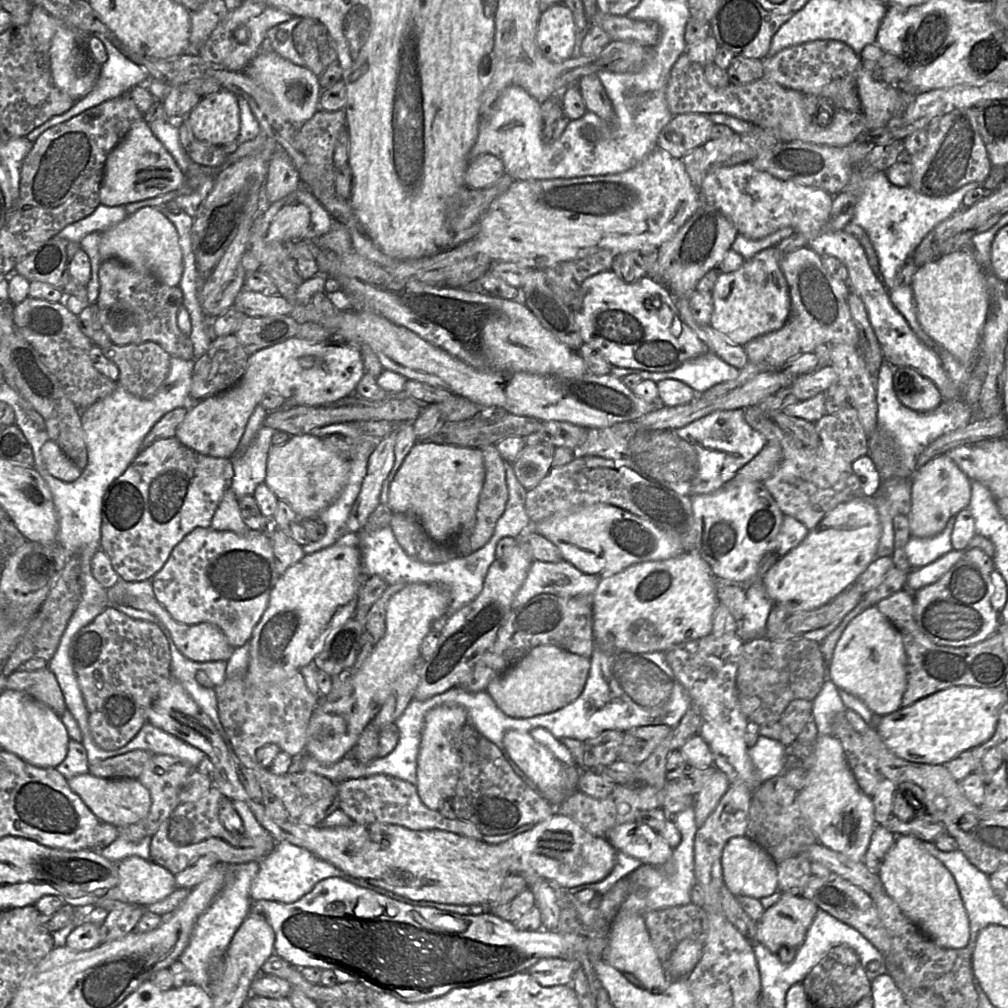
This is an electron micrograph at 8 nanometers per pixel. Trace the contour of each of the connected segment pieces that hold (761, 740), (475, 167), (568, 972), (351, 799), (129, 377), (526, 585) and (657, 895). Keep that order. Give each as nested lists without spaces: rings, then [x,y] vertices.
[[[759,735],[756,743],[748,748],[758,780],[763,783],[785,770],[785,746],[777,740]]]
[[[482,154],[469,161],[465,184],[472,189],[484,189],[496,183],[504,173],[504,165],[498,157]]]
[[[543,958],[526,971],[541,985],[570,985],[576,972],[576,962],[562,958]]]
[[[376,774],[350,778],[338,783],[339,808],[357,824],[386,823],[411,830],[438,829],[482,841],[484,835],[470,821],[446,818],[440,810],[428,808],[420,799],[416,786],[405,780]]]
[[[110,344],[103,354],[119,368],[118,382],[138,398],[150,398],[163,384],[170,369],[171,355],[159,344]]]
[[[533,560],[525,581],[513,599],[512,608],[518,608],[540,594],[588,599],[592,607],[601,579],[580,572],[565,560],[558,563]]]
[[[689,807],[674,816],[674,822],[681,834],[681,841],[673,848],[671,860],[658,868],[643,865],[629,874],[630,888],[625,900],[619,906],[615,917],[620,912],[647,912],[675,906],[683,906],[691,901],[691,889],[697,882],[695,878],[694,847],[698,827],[695,823],[694,808]]]

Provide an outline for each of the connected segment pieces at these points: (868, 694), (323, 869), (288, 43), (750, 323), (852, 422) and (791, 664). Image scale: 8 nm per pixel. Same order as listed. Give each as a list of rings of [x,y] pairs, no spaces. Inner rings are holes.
[[[876,606],[867,608],[844,629],[827,664],[827,679],[838,689],[861,700],[876,715],[886,716],[902,708],[901,701],[907,687],[906,652],[902,636]]]
[[[288,841],[277,842],[271,853],[259,861],[259,870],[250,887],[250,899],[252,902],[259,900],[281,903],[295,902],[309,893],[318,882],[330,877],[341,878],[346,882],[350,882],[393,900],[414,906],[432,907],[460,915],[480,915],[486,913],[486,911],[489,910],[489,904],[485,903],[477,905],[454,905],[426,900],[412,900],[410,898],[400,896],[391,891],[372,885],[363,879],[350,876],[334,865],[315,856],[307,849],[291,844]]]
[[[292,16],[290,20],[270,28],[266,33],[261,51],[275,51],[296,65],[306,66],[293,41],[293,31],[301,19],[300,17]]]
[[[794,232],[776,247],[762,250],[745,260],[738,270],[731,273],[719,272],[712,290],[714,309],[710,325],[729,342],[741,346],[757,336],[780,329],[791,310],[789,288],[780,260],[784,254],[807,246],[808,242],[803,235]]]
[[[851,403],[835,413],[827,413],[815,422],[820,439],[816,447],[807,447],[796,441],[757,406],[745,409],[747,422],[761,432],[768,442],[776,441],[782,447],[783,458],[778,468],[763,483],[784,515],[793,516],[808,530],[812,530],[837,505],[864,496],[852,465],[858,458],[869,453],[869,437]]]
[[[759,637],[744,643],[737,670],[737,688],[740,695],[760,699],[758,708],[749,715],[749,721],[761,725],[778,722],[786,706],[795,699],[812,701],[824,684],[825,660],[819,642],[806,638],[774,641]]]

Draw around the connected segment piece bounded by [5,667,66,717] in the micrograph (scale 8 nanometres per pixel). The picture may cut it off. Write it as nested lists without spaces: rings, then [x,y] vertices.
[[[48,667],[36,671],[13,672],[6,677],[6,690],[26,693],[53,710],[59,717],[66,710],[63,693]]]

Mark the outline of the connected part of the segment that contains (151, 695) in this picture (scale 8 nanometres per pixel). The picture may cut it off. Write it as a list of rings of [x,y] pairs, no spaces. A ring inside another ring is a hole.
[[[109,605],[72,638],[69,656],[88,711],[88,723],[94,742],[103,750],[125,746],[148,721],[148,714],[162,681],[171,676],[170,648],[166,636],[154,623],[130,618]]]

